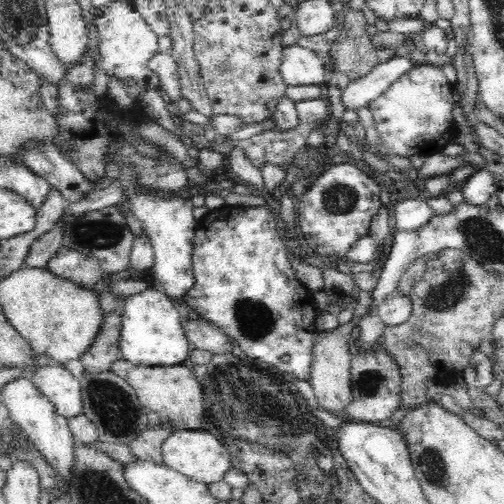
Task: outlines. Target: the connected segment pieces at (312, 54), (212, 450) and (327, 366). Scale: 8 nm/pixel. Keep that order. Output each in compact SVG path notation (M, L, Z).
M298 44L288 45L282 55L282 76L292 86L325 88L328 79L328 57Z
M178 430L164 441L161 448L164 466L180 472L189 480L206 486L222 481L224 474L232 467L231 455L226 445L214 431Z
M352 324L334 328L332 332L319 332L314 338L313 361L311 375L309 376L310 388L314 394L314 401L323 410L343 417L342 410L351 400L350 365L355 353L351 333Z

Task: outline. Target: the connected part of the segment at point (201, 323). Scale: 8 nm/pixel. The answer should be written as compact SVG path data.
M193 314L189 320L182 318L181 323L190 349L208 350L212 353L232 350L232 340L206 319Z

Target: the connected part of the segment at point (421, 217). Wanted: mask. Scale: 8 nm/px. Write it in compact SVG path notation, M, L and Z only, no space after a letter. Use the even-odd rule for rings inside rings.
M416 193L399 202L394 208L394 226L397 234L422 231L435 216L424 196Z

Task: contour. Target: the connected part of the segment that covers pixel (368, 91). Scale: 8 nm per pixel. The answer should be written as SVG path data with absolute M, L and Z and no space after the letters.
M393 57L386 62L378 63L366 76L350 81L342 92L342 104L346 109L357 110L367 107L377 96L390 88L402 74L410 72L420 62L412 58Z

